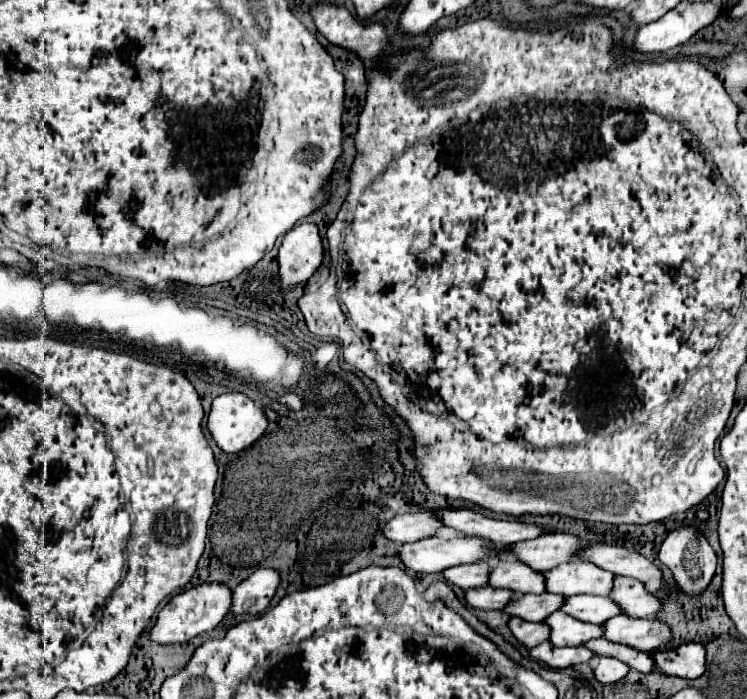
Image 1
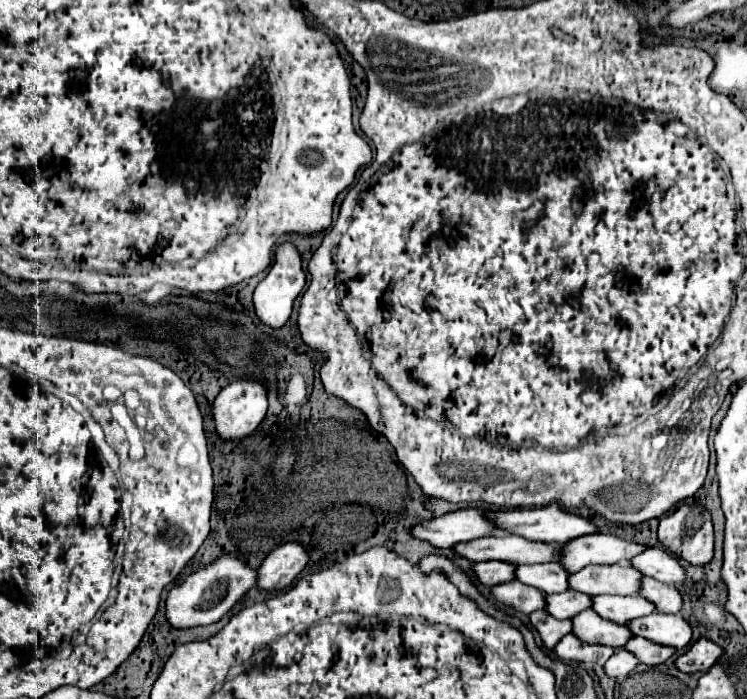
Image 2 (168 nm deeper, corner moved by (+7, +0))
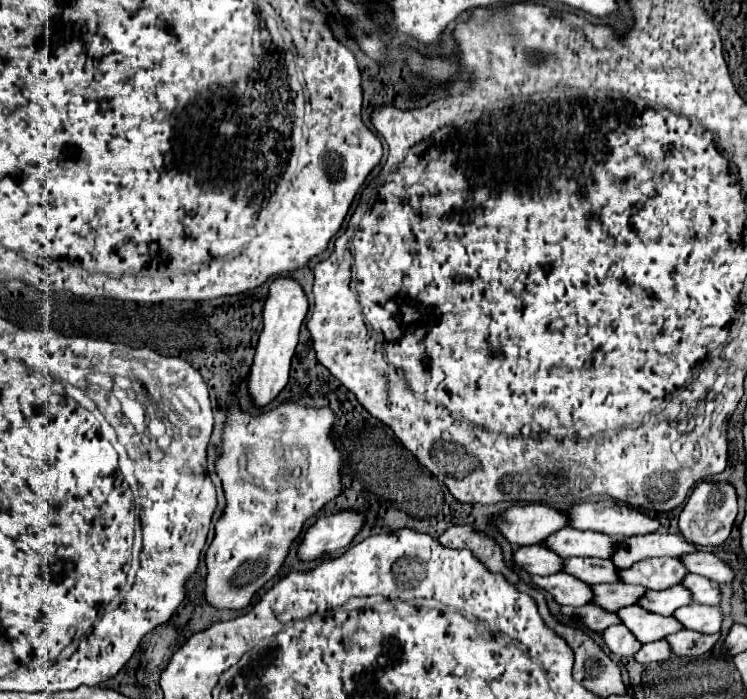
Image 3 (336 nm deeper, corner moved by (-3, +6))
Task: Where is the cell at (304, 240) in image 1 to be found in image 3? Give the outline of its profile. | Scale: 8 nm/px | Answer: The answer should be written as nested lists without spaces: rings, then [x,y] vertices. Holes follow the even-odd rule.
[[[277,278],[271,284],[269,296],[263,306],[265,328],[259,336],[255,362],[253,362],[251,374],[249,374],[249,392],[257,406],[267,406],[287,386],[291,358],[293,358],[293,352],[295,352],[295,346],[299,340],[299,328],[305,320],[307,310],[309,310],[307,296],[303,294],[299,282],[295,282],[291,278]]]

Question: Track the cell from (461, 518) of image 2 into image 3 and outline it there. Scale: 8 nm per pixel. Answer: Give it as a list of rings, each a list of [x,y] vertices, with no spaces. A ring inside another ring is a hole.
[[[527,504],[511,506],[495,524],[513,546],[529,546],[545,542],[547,536],[559,532],[563,526],[567,528],[569,518],[565,512],[547,504]]]

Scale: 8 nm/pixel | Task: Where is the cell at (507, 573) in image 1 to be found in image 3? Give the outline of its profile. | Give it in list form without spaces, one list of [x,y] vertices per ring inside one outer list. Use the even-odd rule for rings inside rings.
[[[567,558],[565,568],[567,574],[573,574],[587,584],[601,584],[601,582],[619,582],[619,568],[611,560],[601,558]]]

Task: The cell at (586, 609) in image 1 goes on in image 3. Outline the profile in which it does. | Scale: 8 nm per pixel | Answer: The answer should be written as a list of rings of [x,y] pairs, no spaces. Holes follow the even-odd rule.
[[[675,586],[675,588],[667,588],[667,590],[659,590],[653,592],[649,590],[641,600],[639,606],[643,606],[649,612],[661,614],[661,616],[671,616],[677,608],[691,604],[691,592],[687,592],[687,588],[683,586]]]

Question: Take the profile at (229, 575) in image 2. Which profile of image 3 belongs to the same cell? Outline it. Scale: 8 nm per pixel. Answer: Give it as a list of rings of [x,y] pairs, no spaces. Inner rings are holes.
[[[237,386],[231,390],[231,406],[227,410],[223,440],[215,458],[215,472],[221,478],[225,492],[225,510],[215,524],[215,538],[207,550],[209,572],[205,578],[205,598],[209,604],[217,608],[245,608],[255,592],[279,574],[291,544],[301,534],[303,524],[341,494],[341,468],[345,458],[331,436],[333,426],[335,412],[329,406],[301,406],[287,400],[271,412],[249,414],[239,406]]]

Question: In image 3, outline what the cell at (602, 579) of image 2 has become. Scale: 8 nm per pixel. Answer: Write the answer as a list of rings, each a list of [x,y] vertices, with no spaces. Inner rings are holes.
[[[647,558],[627,570],[619,570],[621,582],[641,584],[649,590],[665,590],[683,582],[687,568],[679,558]]]

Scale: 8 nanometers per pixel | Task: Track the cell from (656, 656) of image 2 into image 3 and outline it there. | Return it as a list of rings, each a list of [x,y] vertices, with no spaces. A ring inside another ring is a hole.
[[[683,630],[667,636],[667,642],[671,644],[677,656],[701,656],[709,652],[719,642],[719,638],[721,634],[703,634],[703,632]]]

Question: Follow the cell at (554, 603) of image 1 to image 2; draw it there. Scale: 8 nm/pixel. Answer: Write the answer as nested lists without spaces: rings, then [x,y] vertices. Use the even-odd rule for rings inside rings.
[[[567,590],[561,594],[549,594],[549,596],[545,596],[545,600],[547,600],[545,612],[553,614],[553,618],[557,618],[557,620],[567,620],[591,606],[589,596],[575,592],[575,590]]]

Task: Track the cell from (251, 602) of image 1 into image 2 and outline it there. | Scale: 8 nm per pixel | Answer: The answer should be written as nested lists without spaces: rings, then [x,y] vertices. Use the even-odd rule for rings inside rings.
[[[287,542],[279,548],[275,548],[263,564],[257,568],[257,582],[255,586],[263,592],[281,592],[295,576],[305,568],[307,558],[305,550],[297,542]]]

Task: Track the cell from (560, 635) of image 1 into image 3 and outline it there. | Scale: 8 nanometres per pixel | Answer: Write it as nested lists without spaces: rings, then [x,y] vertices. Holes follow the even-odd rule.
[[[637,604],[621,608],[617,614],[621,616],[623,624],[627,628],[631,628],[635,638],[641,640],[641,642],[663,640],[665,636],[683,630],[679,620],[675,620],[673,616],[665,618],[665,616],[659,616],[659,614],[651,614],[645,608],[639,608]]]

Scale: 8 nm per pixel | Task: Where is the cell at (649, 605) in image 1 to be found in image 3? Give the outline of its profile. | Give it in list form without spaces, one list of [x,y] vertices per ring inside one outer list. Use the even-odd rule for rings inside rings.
[[[689,574],[689,576],[685,576],[683,586],[693,592],[693,602],[695,604],[719,606],[719,602],[721,602],[721,590],[719,590],[719,586],[715,582],[711,582],[711,580],[707,580],[705,576]]]

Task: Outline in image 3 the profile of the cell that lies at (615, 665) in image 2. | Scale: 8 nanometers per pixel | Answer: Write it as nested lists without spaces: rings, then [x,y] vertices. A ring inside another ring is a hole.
[[[657,640],[651,644],[643,644],[641,650],[635,654],[635,660],[641,664],[655,664],[655,662],[665,662],[673,656],[671,646],[665,640]]]

